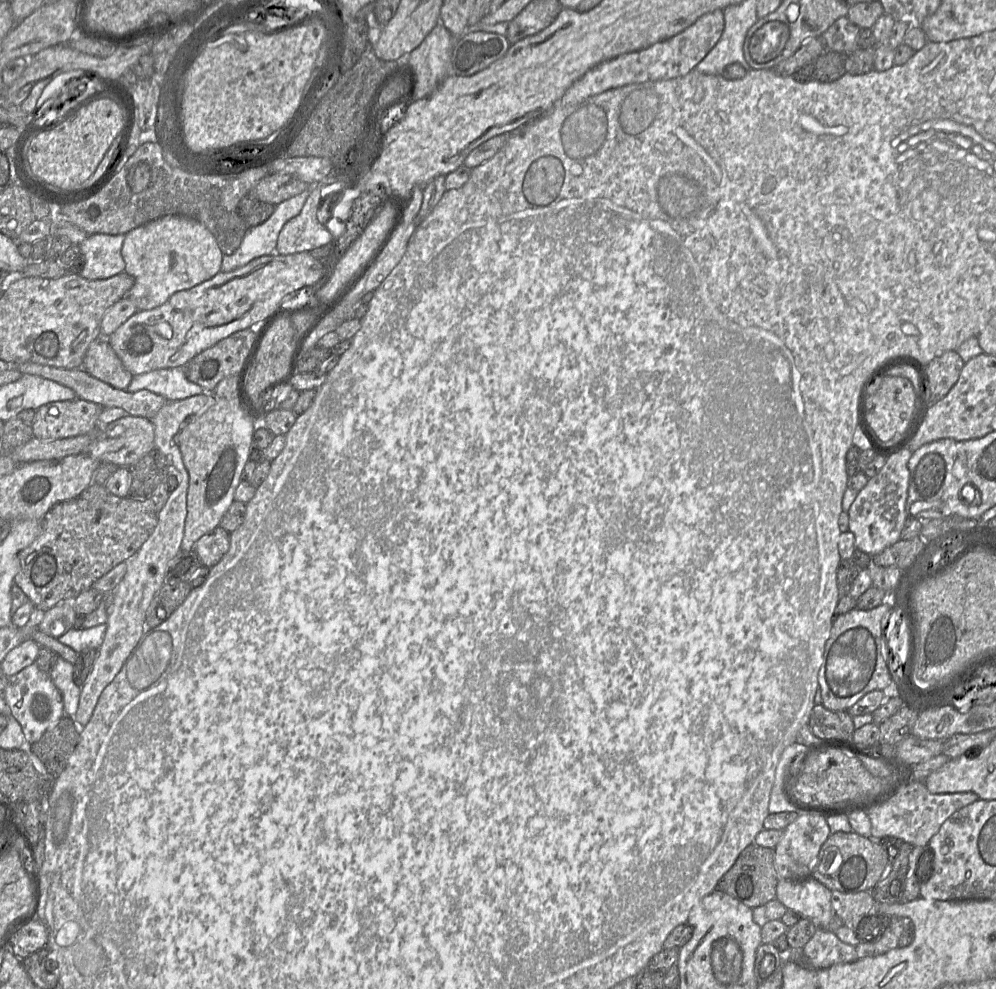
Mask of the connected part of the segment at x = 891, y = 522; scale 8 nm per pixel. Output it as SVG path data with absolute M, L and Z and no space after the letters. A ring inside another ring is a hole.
M907 447L894 454L888 454L887 451L884 466L874 477L869 478L849 508L849 530L855 537L855 546L872 557L901 539L901 532L909 517L906 502L909 487L908 462L912 453Z

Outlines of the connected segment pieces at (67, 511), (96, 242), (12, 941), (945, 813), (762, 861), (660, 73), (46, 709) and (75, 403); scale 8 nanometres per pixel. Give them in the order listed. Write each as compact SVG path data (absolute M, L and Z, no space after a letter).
M92 483L78 497L54 505L40 520L41 532L36 539L19 554L19 571L14 578L17 585L27 596L28 600L35 606L37 612L46 612L52 607L62 602L72 602L82 592L92 589L92 585L116 567L118 564L126 562L133 556L143 543L149 538L158 523L158 512L151 498L117 497L106 490L104 486Z
M93 234L80 245L84 266L79 275L87 280L107 279L125 272L122 246L125 234Z
M30 918L19 922L8 932L7 947L23 960L45 948L48 942L46 927L37 919Z
M914 778L889 800L866 812L871 822L871 838L898 838L914 847L926 846L953 813L978 799L973 792L932 794L923 780Z
M754 843L747 846L739 854L733 866L719 880L717 890L728 894L751 909L765 906L776 899L778 876L774 859L775 853L772 849Z
M716 9L702 15L691 26L669 39L602 62L575 81L556 106L577 104L610 89L631 84L683 77L695 69L716 45L724 30L724 23L723 10Z
M33 663L8 678L3 697L12 716L20 724L28 743L38 741L63 716L63 698L51 680L49 673L42 671Z
M83 399L56 401L35 410L33 437L58 440L85 435L98 426L103 407Z

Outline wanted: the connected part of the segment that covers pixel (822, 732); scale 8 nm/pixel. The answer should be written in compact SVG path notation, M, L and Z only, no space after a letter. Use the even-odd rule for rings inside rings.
M822 704L813 708L808 727L816 737L826 741L850 741L855 731L852 716L847 711L832 711Z

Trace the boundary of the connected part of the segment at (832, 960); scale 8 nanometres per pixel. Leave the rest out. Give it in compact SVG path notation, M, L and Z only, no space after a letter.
M817 929L802 948L801 956L805 965L812 968L826 968L858 959L854 946L842 942L833 931L825 929Z

